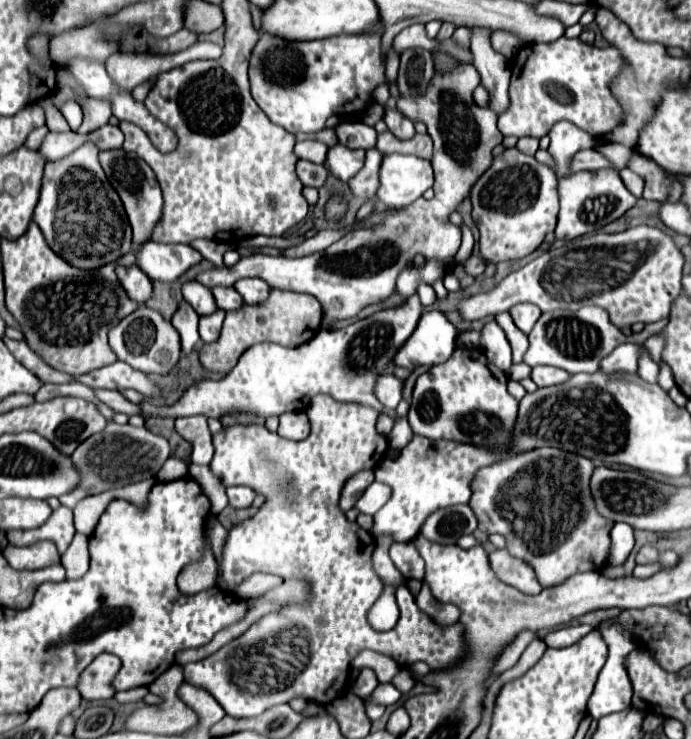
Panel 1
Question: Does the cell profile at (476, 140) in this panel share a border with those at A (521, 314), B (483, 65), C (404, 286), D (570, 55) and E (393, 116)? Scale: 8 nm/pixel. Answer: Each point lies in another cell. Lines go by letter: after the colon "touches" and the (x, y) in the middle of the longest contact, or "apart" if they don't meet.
A: apart
B: touches (477, 72)
C: touches (399, 274)
D: touches (497, 126)
E: touches (404, 115)

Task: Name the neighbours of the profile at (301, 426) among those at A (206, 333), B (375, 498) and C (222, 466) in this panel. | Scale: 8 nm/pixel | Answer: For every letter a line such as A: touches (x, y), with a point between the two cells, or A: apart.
A: apart
B: apart
C: touches (302, 439)

